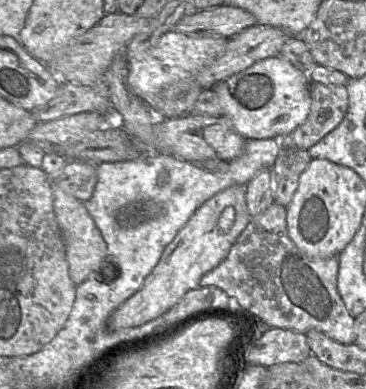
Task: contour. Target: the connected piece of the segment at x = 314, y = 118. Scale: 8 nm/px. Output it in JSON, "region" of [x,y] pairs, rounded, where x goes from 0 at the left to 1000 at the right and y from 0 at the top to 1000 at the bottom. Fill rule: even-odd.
{"region":[[[850,211],[847,288],[836,308],[792,347],[820,383],[842,386],[913,334],[940,306],[951,280],[951,239],[943,221]]]}

